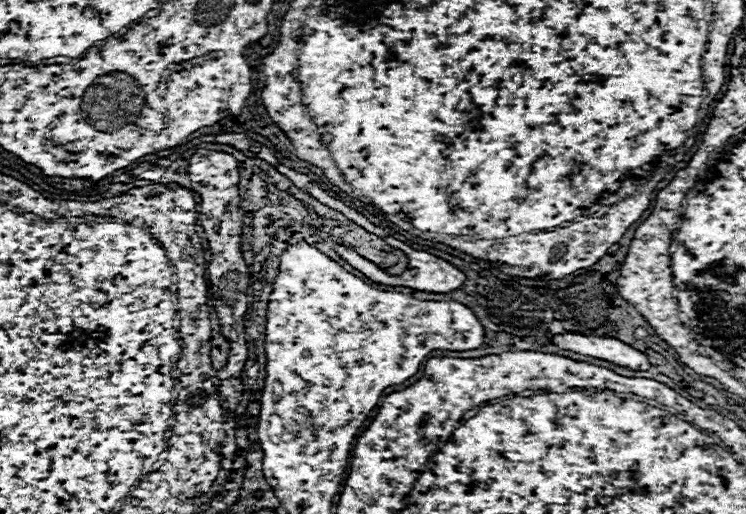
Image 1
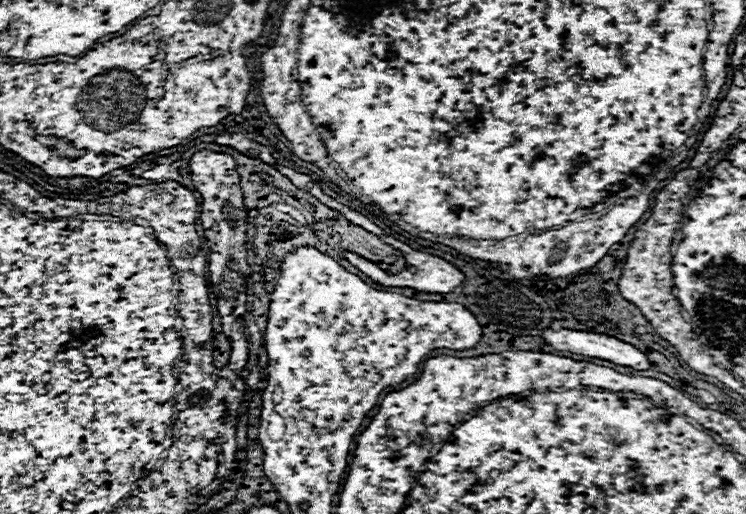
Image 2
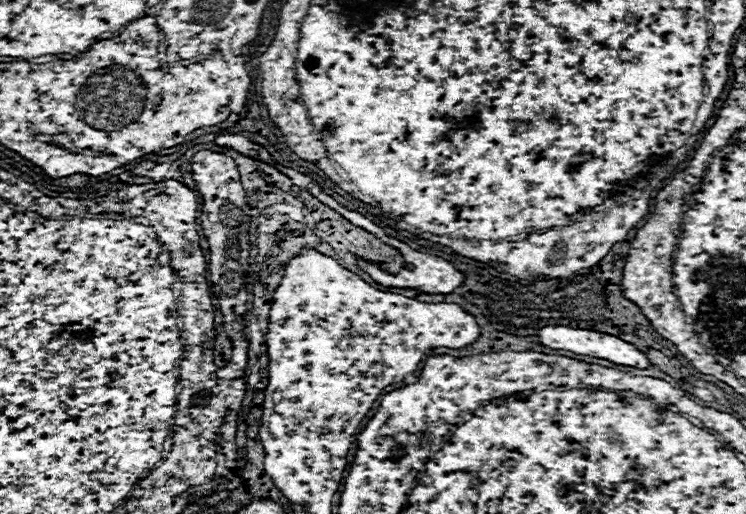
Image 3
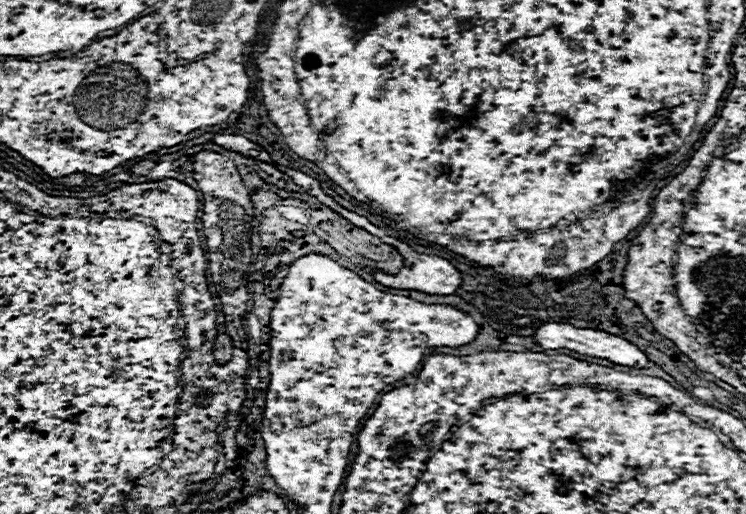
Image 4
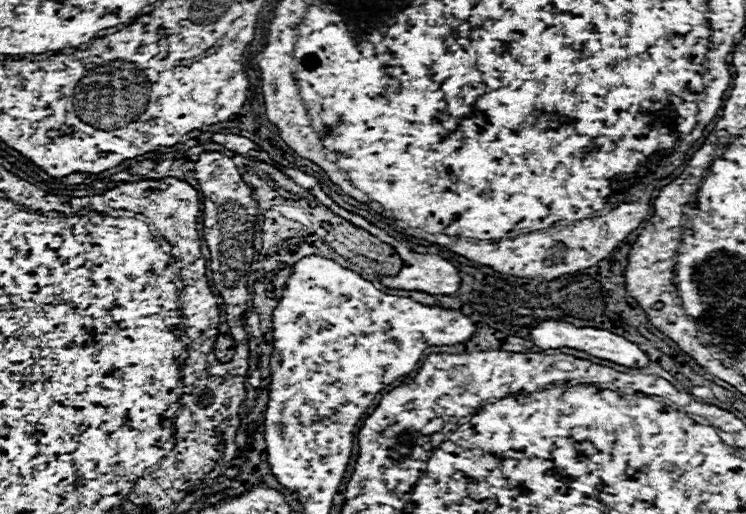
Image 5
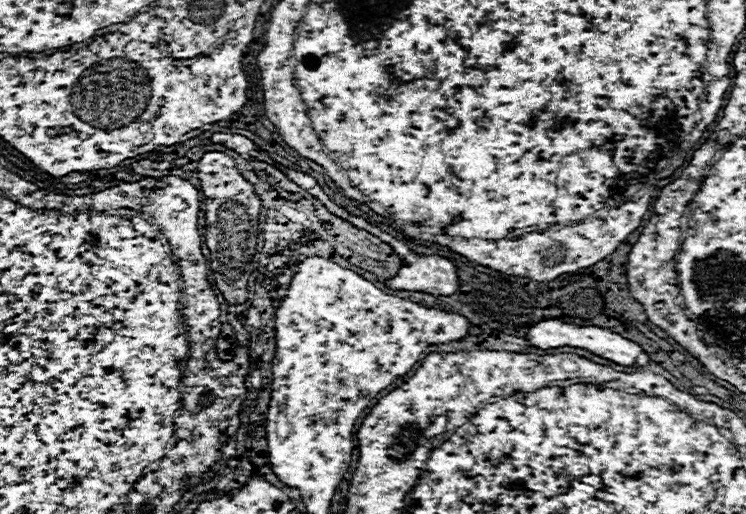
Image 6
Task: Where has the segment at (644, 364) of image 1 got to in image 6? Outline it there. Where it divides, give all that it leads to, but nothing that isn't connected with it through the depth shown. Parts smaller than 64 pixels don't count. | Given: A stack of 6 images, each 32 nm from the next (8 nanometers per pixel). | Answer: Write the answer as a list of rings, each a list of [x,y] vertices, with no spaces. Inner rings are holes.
[[[550,318],[550,320],[540,320],[536,322],[534,326],[528,328],[528,334],[526,334],[526,340],[536,346],[536,348],[542,348],[542,350],[548,350],[548,348],[558,348],[558,346],[572,346],[572,348],[584,348],[584,350],[590,350],[606,360],[612,360],[620,366],[644,366],[650,362],[650,356],[632,340],[628,338],[622,338],[620,334],[608,330],[608,328],[600,328],[600,326],[576,326],[576,324],[566,324],[558,318]]]

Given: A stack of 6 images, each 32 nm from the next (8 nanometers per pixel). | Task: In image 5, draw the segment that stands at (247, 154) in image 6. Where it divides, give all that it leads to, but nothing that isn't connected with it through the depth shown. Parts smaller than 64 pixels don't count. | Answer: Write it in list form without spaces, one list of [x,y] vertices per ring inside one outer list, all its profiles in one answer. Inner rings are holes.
[[[214,134],[210,138],[214,144],[222,144],[224,148],[242,154],[244,158],[254,158],[254,142],[240,134]]]

